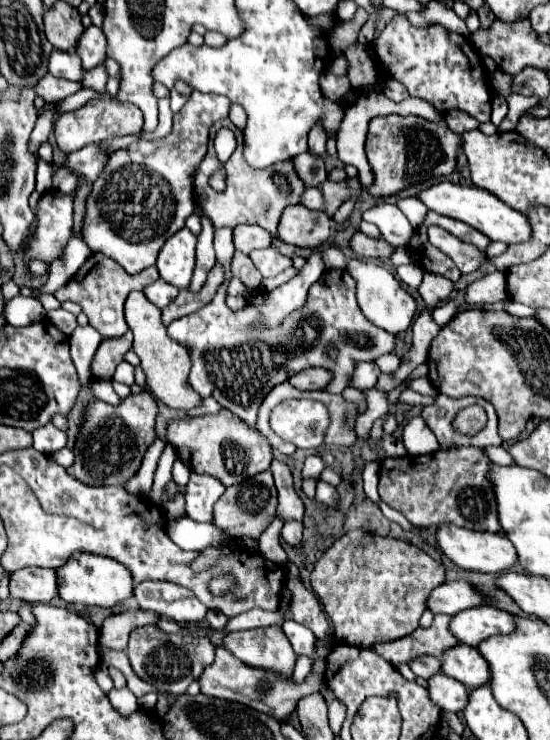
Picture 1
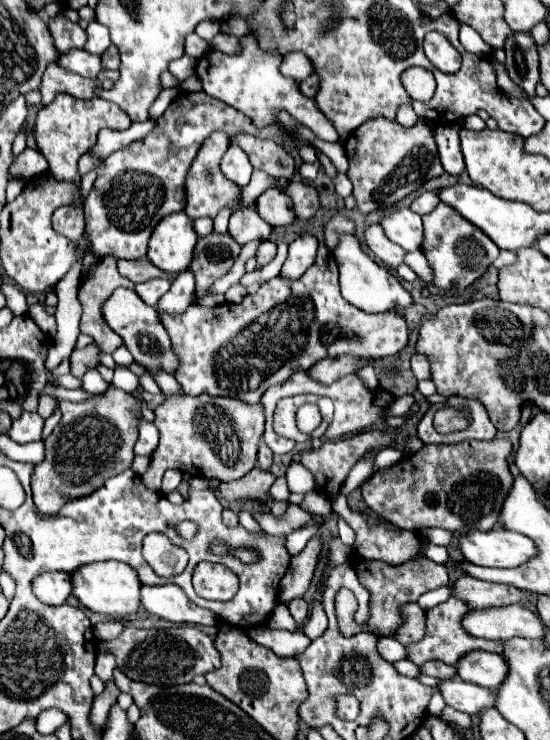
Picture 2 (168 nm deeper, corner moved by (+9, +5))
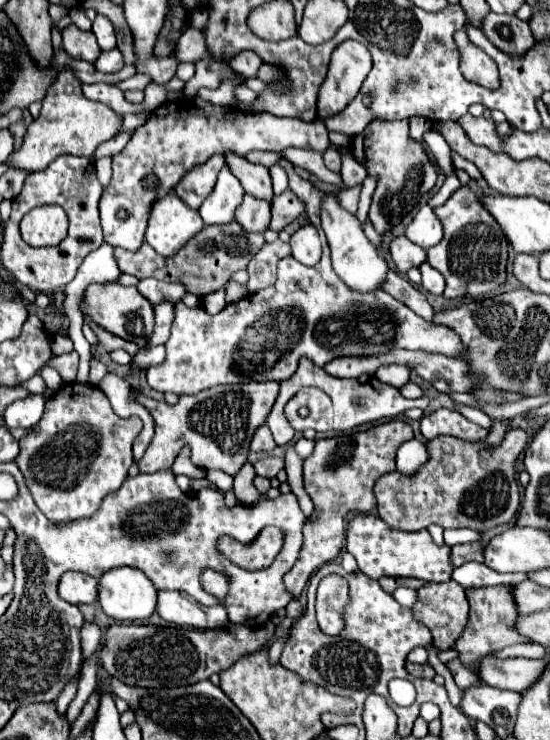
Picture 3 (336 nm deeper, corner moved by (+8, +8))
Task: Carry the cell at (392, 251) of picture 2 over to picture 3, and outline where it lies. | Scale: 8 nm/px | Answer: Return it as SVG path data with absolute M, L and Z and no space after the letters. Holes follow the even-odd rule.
M395 237L391 241L391 255L397 263L397 269L405 275L411 267L419 267L427 261L427 251L415 243L411 243L407 237Z

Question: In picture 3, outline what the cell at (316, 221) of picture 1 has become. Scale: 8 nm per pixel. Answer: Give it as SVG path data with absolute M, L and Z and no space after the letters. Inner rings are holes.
M225 153L227 165L231 169L231 173L241 181L243 189L259 199L273 199L273 189L271 189L271 177L269 177L269 169L263 165L255 165L249 163L245 157L237 155L237 153Z

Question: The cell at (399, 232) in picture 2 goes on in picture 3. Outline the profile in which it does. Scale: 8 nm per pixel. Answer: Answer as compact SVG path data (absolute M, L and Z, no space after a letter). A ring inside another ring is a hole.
M423 205L419 209L419 213L415 215L413 223L407 227L405 235L421 245L421 247L433 247L437 245L441 239L443 239L443 225L439 221L439 217L435 215L435 211L429 207L429 205Z

